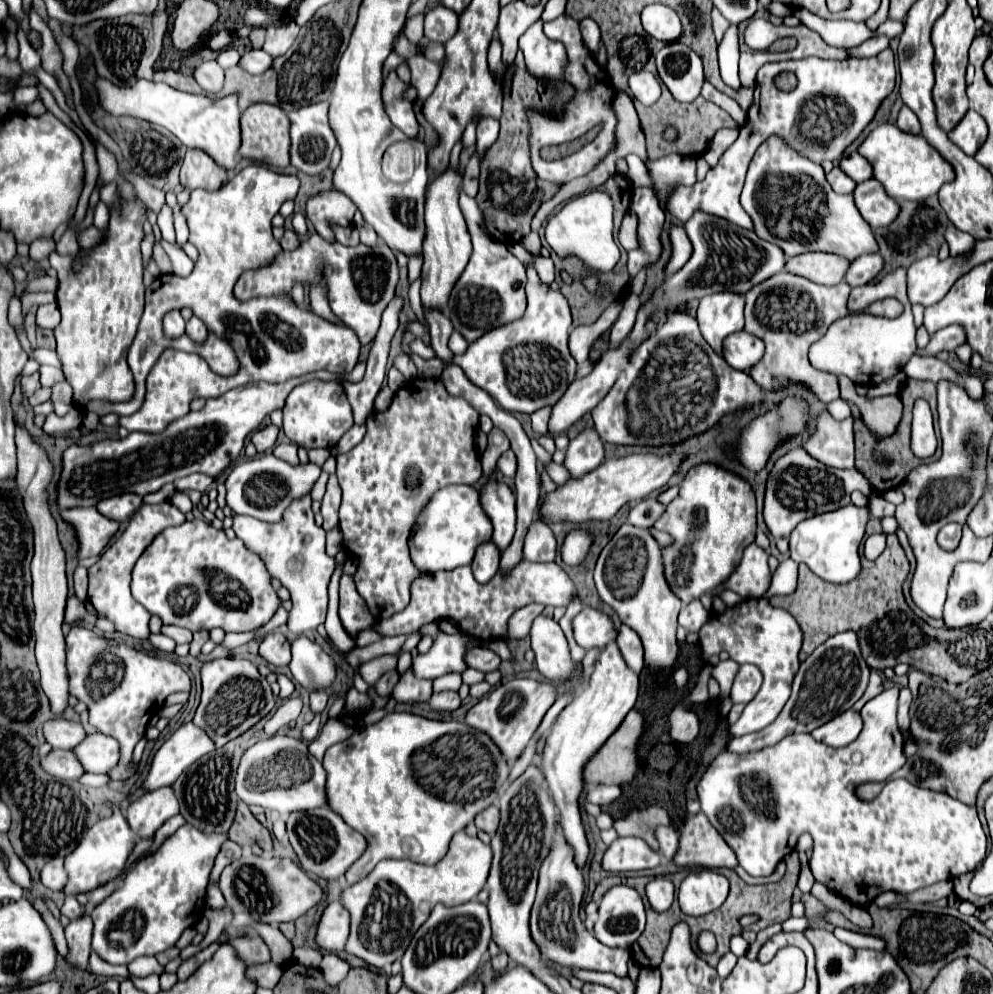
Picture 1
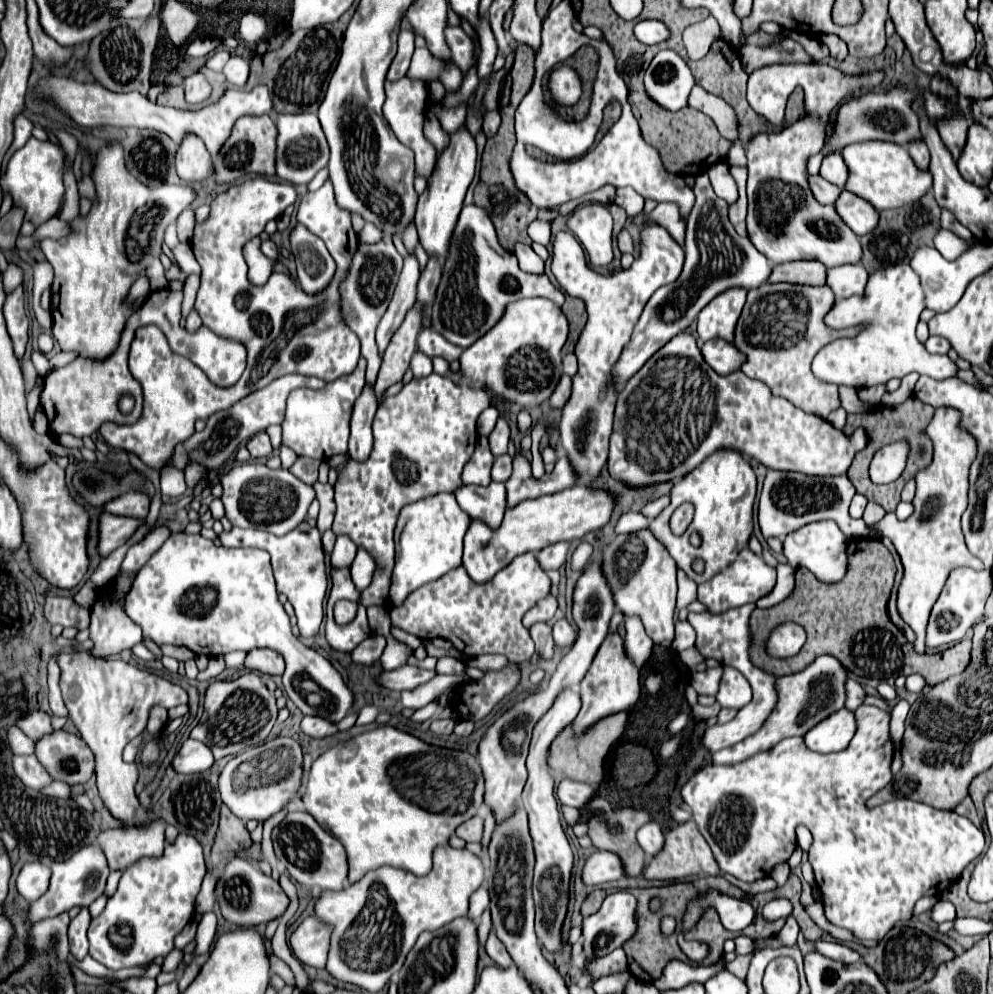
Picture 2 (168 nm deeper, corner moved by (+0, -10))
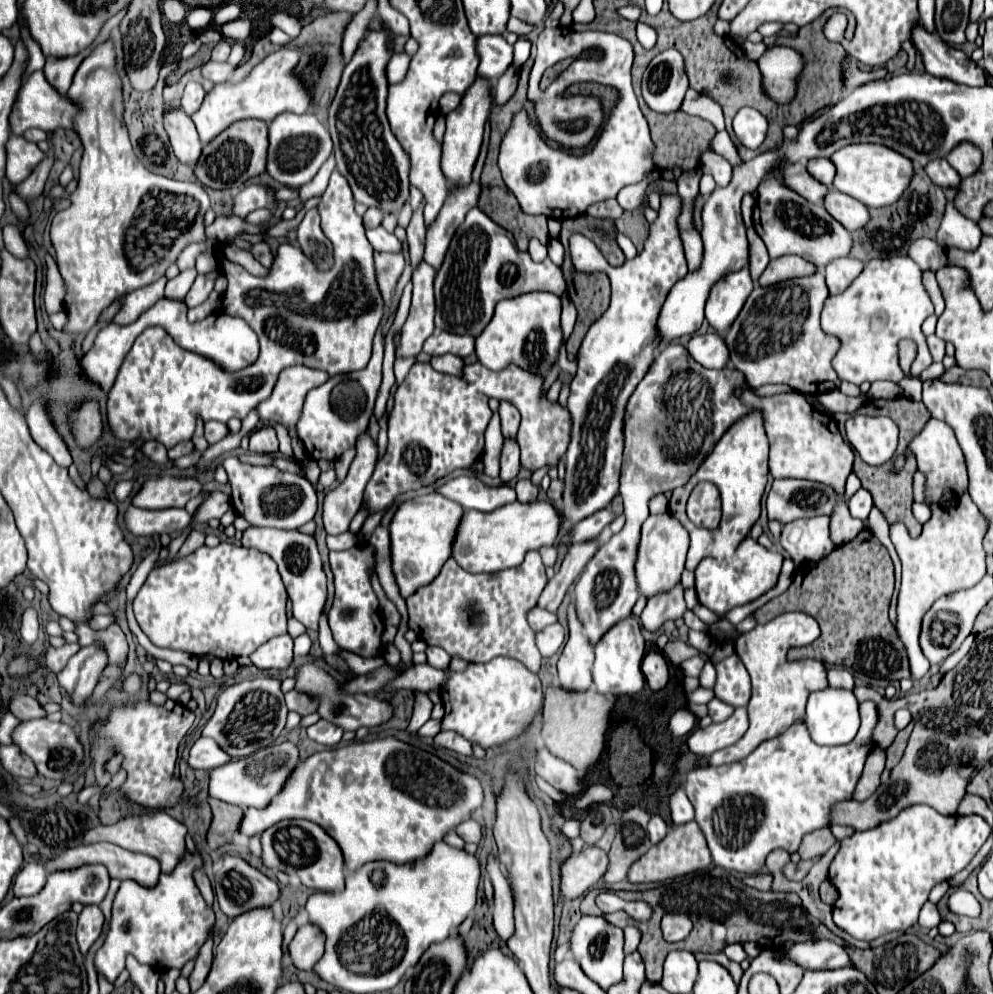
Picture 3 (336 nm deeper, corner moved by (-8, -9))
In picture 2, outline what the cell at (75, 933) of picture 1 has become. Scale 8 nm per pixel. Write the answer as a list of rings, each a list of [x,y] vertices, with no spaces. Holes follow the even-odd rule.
[[[84,907],[84,909],[70,921],[70,927],[68,927],[70,953],[72,953],[78,961],[82,961],[82,959],[88,955],[88,937],[86,937],[88,925],[90,925],[90,913],[88,913],[88,909]]]

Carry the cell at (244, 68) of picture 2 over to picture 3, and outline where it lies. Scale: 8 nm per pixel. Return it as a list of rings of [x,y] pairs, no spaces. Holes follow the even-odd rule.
[[[206,62],[204,66],[202,66],[202,78],[206,78],[206,80],[212,80],[214,84],[216,82],[226,82],[230,76],[232,76],[232,72],[234,72],[234,66],[228,66],[226,62]]]

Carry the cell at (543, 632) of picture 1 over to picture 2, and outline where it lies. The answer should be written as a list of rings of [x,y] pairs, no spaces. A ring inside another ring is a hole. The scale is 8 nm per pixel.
[[[536,623],[530,627],[530,635],[536,643],[536,653],[540,659],[552,659],[554,657],[554,639],[552,639],[552,633],[550,633],[550,625],[548,623]]]

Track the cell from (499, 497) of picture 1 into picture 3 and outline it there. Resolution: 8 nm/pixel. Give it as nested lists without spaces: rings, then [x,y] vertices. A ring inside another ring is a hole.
[[[470,476],[450,478],[442,486],[436,486],[436,492],[458,502],[464,510],[480,510],[480,512],[492,512],[516,500],[516,492],[508,484],[486,486],[482,480]]]

